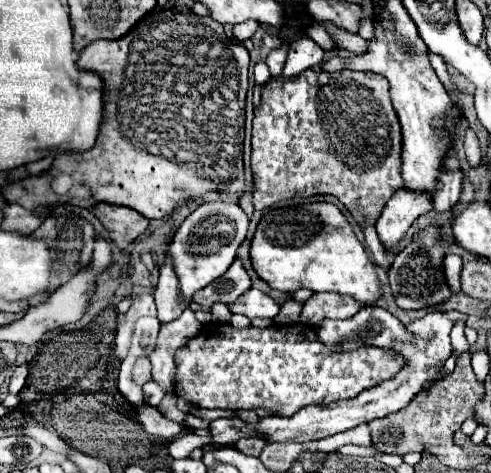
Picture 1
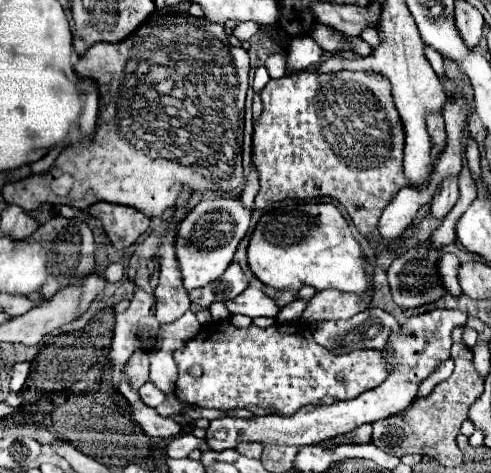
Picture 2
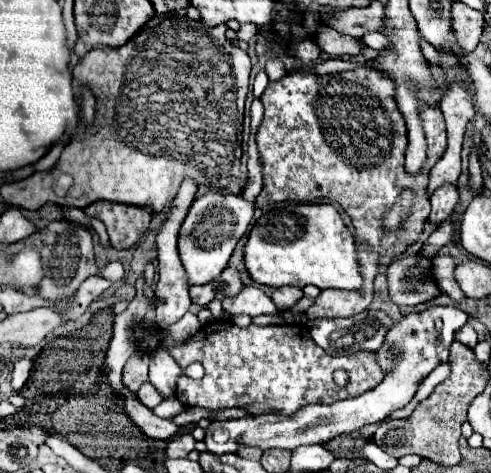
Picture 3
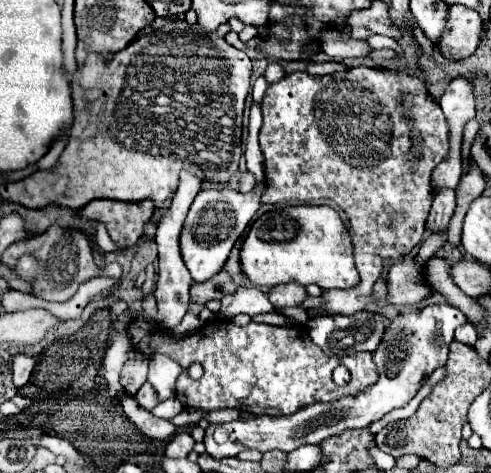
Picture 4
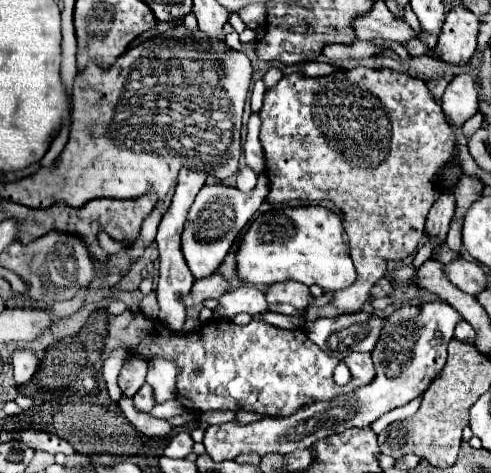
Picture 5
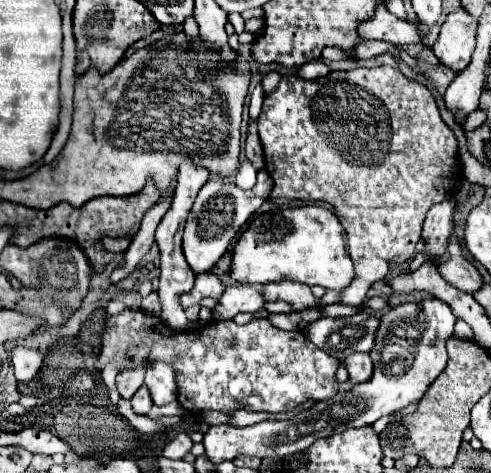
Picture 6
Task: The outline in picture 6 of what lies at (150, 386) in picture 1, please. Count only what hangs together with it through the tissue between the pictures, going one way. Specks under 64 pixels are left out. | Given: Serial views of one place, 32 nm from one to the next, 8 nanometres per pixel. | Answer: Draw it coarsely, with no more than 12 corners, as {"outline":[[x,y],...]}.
{"outline":[[142,386],[132,396],[132,410],[148,414],[152,398]]}

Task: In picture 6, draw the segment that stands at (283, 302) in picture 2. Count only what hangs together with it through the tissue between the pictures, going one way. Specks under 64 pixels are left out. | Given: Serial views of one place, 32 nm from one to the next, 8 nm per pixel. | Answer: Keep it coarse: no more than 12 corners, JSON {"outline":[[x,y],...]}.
{"outline":[[270,282],[260,294],[266,302],[284,300],[294,310],[322,310],[310,286]]}

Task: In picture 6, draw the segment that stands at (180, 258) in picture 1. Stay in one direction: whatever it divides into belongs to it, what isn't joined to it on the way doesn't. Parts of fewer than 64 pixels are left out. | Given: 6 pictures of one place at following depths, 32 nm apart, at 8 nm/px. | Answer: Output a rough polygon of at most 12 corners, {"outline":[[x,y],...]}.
{"outline":[[222,178],[202,186],[188,214],[184,256],[208,272],[268,200],[272,178],[252,190]]}

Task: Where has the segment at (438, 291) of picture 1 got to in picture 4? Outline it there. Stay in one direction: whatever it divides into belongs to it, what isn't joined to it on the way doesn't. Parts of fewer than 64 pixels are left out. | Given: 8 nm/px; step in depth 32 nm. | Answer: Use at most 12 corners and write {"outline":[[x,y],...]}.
{"outline":[[402,258],[388,270],[388,302],[408,306],[432,294],[424,264]]}

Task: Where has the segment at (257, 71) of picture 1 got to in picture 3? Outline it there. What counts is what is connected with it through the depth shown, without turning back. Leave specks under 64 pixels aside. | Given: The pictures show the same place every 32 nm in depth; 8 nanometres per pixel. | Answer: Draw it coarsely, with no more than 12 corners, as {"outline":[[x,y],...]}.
{"outline":[[258,72],[252,84],[252,94],[256,98],[262,96],[262,92],[268,86],[266,72]]}

